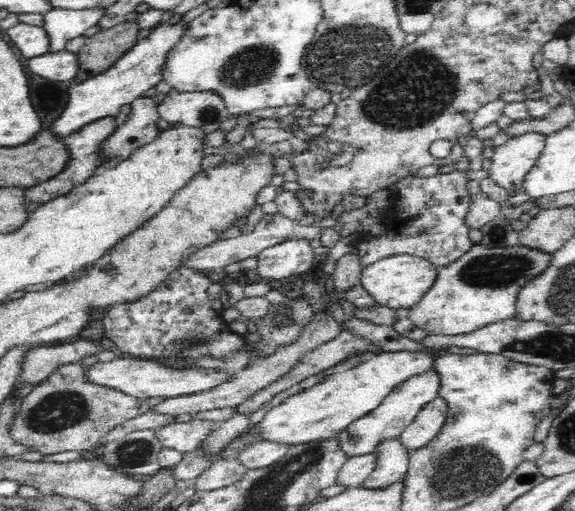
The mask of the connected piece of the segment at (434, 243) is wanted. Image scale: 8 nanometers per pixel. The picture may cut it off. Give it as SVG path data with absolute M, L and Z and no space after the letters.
M454 169L450 173L438 173L431 177L411 174L396 181L390 188L393 211L383 214L381 235L362 232L347 258L355 258L361 275L366 273L377 261L393 255L407 254L430 259L436 267L449 265L471 249L469 239L472 227L468 225L467 215L471 209L472 196L469 193L471 170Z

